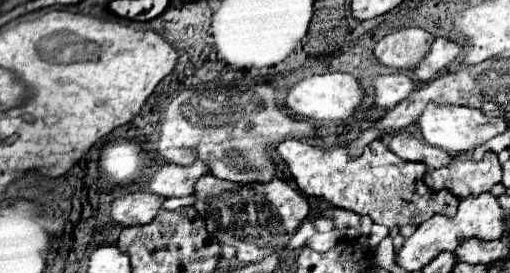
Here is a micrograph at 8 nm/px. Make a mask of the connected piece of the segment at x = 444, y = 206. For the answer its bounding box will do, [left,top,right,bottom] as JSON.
[277,139,457,227]

